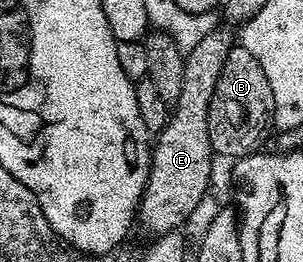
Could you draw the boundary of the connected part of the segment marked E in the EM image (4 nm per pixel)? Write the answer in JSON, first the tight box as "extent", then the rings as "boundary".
{"extent":[139,29,235,235],"boundary":[[[213,29],[210,33],[202,32],[197,37],[195,47],[191,47],[184,54],[183,91],[180,92],[179,101],[171,108],[169,121],[161,133],[156,134],[155,144],[151,149],[149,158],[149,178],[141,196],[139,206],[139,221],[153,232],[153,235],[169,235],[176,227],[184,226],[185,219],[198,206],[205,192],[209,191],[211,179],[211,161],[213,144],[209,134],[209,108],[211,99],[215,95],[215,83],[219,83],[219,71],[223,71],[223,63],[227,63],[227,55],[233,50],[235,33],[229,29]]]}

